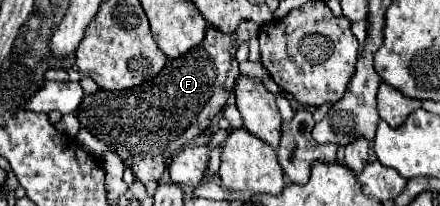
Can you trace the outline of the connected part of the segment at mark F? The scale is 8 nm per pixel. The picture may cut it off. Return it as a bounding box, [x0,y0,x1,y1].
[77,19,259,181]

